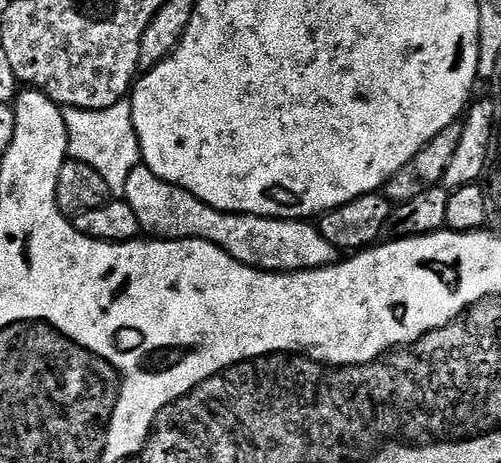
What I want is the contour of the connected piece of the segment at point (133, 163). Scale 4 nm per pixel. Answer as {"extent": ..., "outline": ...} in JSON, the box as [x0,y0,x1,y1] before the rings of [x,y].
{"extent":[62,101,142,198],"outline":[[[122,101],[101,110],[66,107],[62,115],[68,131],[68,156],[98,169],[107,181],[110,196],[124,198],[127,180],[142,160],[141,146],[138,145],[138,135],[134,129],[132,104]]]}

